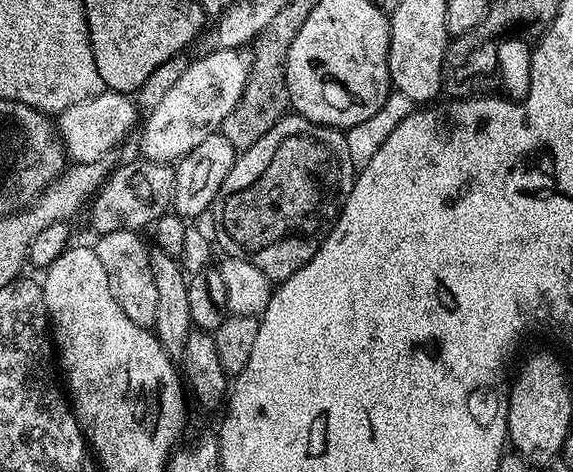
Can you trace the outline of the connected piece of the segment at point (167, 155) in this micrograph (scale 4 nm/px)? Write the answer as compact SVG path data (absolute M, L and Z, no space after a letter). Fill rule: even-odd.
M210 49L210 54L202 56L198 62L190 61L186 70L179 80L167 91L167 96L151 111L148 111L149 119L140 127L141 130L141 154L142 159L151 162L176 163L191 152L191 148L196 148L201 141L207 140L207 136L218 133L227 120L227 116L239 104L243 96L243 88L249 79L249 69L253 63L252 53L248 49L240 50L219 50Z

